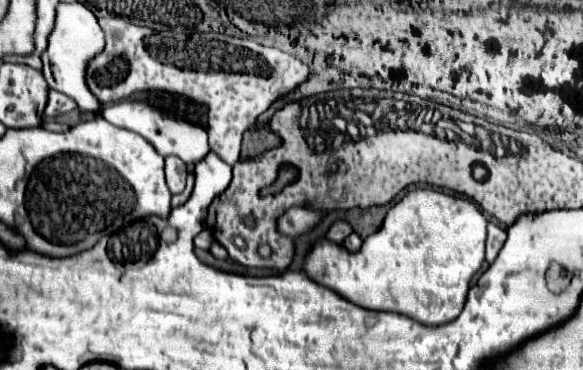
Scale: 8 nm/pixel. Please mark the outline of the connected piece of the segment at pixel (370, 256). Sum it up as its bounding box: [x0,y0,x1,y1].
[302,188,488,326]

